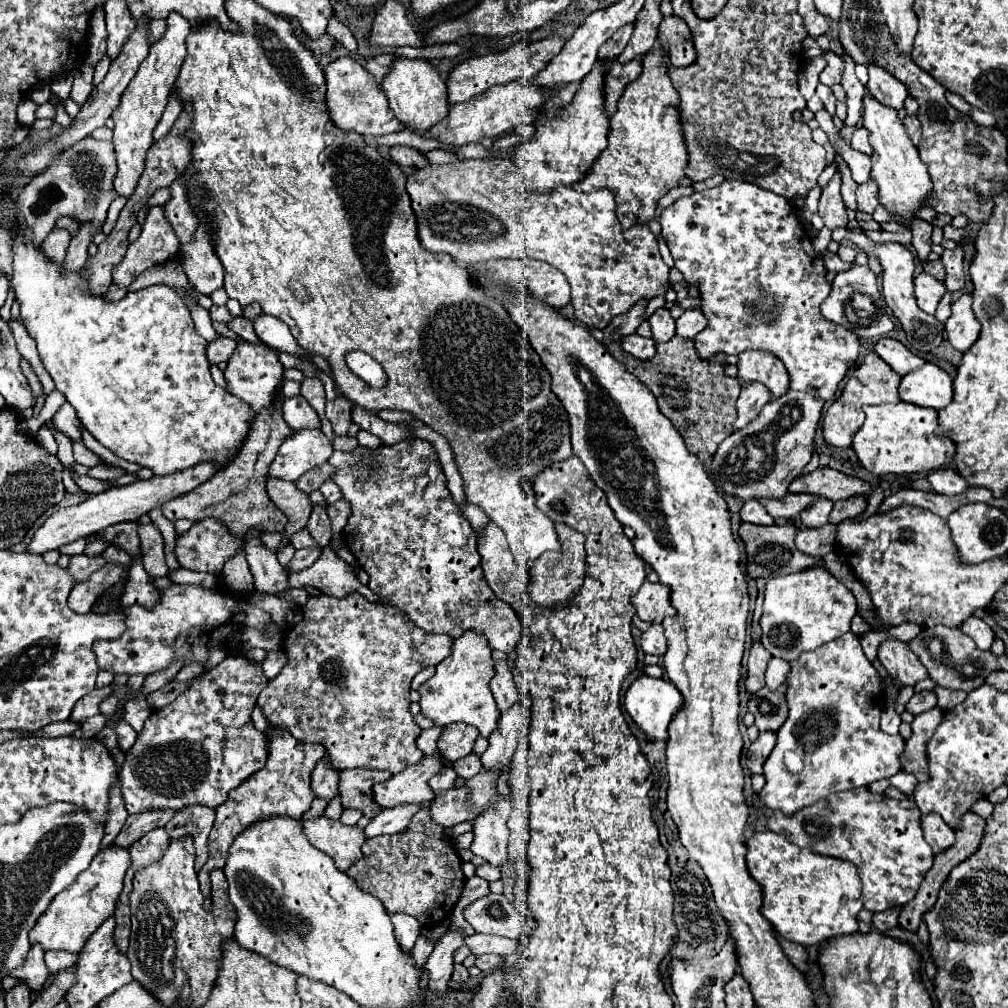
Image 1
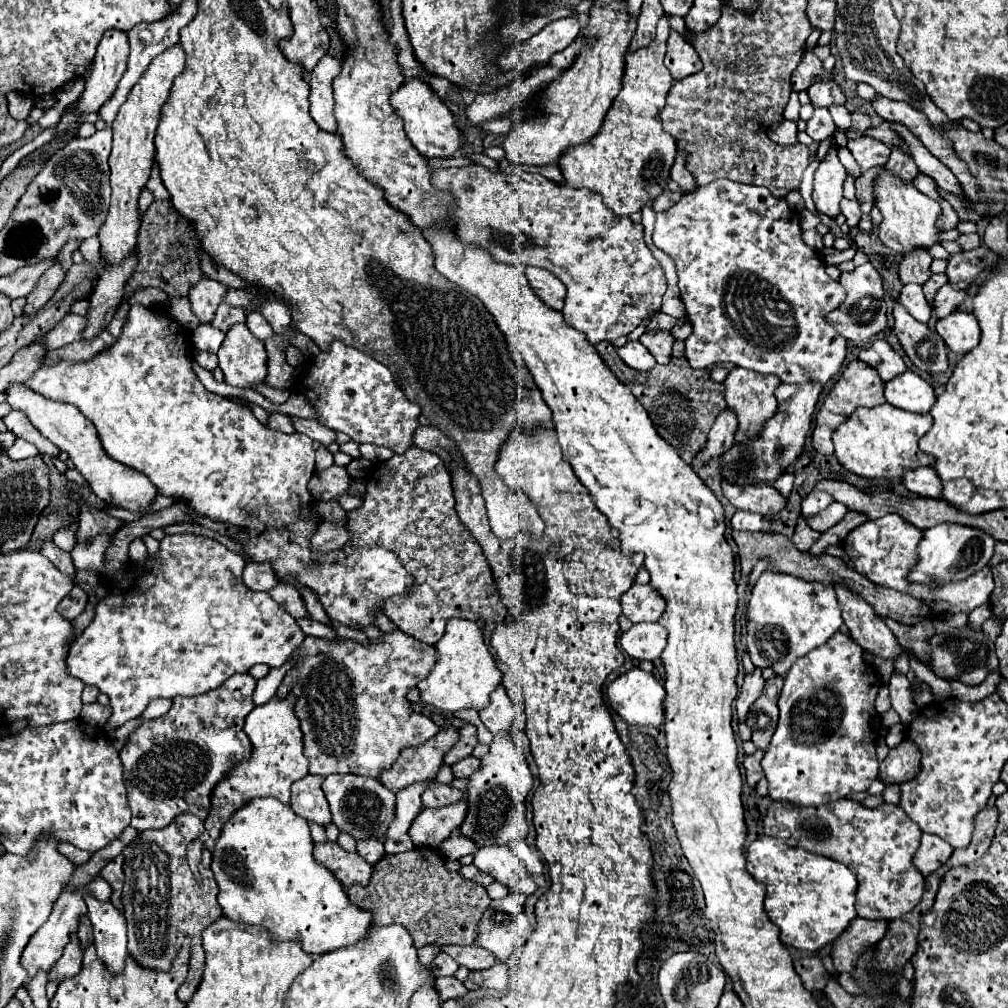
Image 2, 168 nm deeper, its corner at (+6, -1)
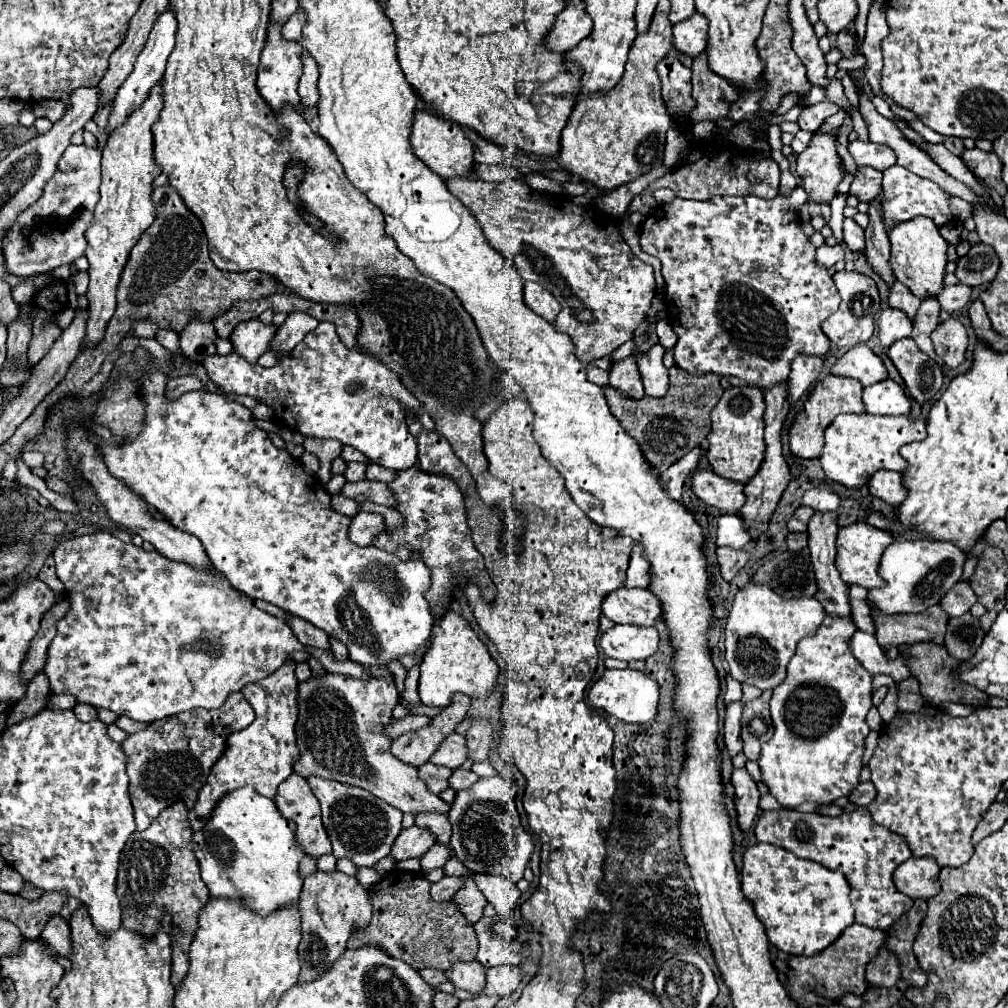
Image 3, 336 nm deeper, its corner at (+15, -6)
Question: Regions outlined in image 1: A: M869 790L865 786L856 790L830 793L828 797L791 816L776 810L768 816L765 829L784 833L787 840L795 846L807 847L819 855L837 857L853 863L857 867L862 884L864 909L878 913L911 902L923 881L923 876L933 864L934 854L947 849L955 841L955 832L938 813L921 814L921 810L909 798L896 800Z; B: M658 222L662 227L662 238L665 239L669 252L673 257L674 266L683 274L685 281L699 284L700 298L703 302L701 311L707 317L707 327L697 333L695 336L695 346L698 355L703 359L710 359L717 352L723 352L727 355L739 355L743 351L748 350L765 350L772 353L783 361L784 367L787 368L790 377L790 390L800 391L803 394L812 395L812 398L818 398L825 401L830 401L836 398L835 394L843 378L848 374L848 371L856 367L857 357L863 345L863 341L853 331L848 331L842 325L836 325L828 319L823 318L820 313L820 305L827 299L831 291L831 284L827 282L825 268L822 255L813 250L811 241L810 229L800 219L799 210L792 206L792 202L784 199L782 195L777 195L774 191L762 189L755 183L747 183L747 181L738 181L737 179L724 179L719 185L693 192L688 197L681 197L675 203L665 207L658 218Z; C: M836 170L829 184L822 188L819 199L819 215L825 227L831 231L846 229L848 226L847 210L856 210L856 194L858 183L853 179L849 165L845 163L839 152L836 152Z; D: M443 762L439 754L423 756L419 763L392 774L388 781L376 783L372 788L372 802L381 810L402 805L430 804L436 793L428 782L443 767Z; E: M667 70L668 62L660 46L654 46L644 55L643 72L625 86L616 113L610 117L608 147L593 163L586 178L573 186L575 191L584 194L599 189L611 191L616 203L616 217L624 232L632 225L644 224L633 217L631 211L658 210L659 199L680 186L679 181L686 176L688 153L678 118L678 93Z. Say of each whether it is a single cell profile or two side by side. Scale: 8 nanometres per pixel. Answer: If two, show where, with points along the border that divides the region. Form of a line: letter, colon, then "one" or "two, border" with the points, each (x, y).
A: two, border (921, 814), (919, 816), (919, 825), (924, 841), (930, 847), (933, 854)
B: one
C: two, border (839, 171), (841, 196), (847, 208)
D: one
E: one

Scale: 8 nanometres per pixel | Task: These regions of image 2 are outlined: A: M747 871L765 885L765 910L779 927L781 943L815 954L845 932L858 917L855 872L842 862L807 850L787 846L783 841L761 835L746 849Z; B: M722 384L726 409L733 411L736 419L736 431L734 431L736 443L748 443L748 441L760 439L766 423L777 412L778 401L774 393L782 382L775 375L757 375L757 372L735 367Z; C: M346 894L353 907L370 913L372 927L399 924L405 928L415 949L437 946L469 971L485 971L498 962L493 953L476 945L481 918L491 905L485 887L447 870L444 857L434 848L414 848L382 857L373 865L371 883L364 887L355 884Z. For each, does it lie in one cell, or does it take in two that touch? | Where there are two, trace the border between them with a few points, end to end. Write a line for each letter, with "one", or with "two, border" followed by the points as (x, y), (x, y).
A: one
B: one
C: two, border (475, 945), (461, 946), (448, 944), (442, 949)

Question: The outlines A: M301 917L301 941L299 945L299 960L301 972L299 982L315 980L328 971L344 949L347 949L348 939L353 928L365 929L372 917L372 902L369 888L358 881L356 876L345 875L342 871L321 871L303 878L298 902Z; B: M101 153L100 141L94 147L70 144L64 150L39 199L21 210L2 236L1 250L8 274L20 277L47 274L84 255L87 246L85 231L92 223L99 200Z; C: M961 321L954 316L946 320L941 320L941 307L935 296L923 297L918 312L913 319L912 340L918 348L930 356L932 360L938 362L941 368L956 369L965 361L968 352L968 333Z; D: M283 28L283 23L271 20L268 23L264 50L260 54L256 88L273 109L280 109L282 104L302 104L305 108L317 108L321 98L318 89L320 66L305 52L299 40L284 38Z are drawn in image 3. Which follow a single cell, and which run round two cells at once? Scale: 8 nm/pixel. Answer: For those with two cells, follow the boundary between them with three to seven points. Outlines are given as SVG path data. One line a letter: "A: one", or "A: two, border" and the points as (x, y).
A: one
B: one
C: two, border (941, 320), (931, 331), (930, 340), (934, 353), (946, 367)
D: two, border (305, 52), (302, 56), (302, 74), (297, 86), (297, 93), (301, 103)

